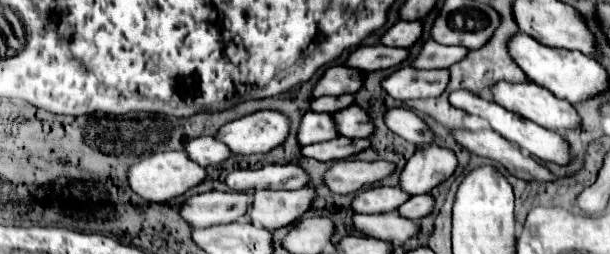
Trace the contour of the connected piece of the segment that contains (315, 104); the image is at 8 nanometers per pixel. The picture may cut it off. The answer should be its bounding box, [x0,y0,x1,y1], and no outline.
[312,94,354,112]

